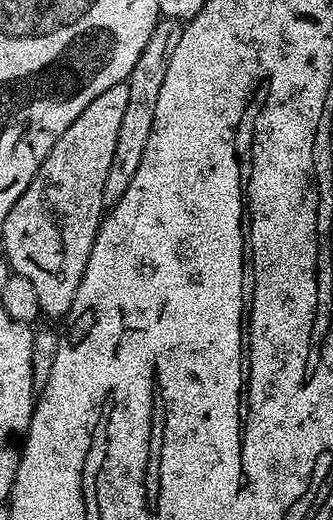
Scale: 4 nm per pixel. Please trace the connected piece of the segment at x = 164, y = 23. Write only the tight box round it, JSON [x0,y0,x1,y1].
[104,18,184,209]

